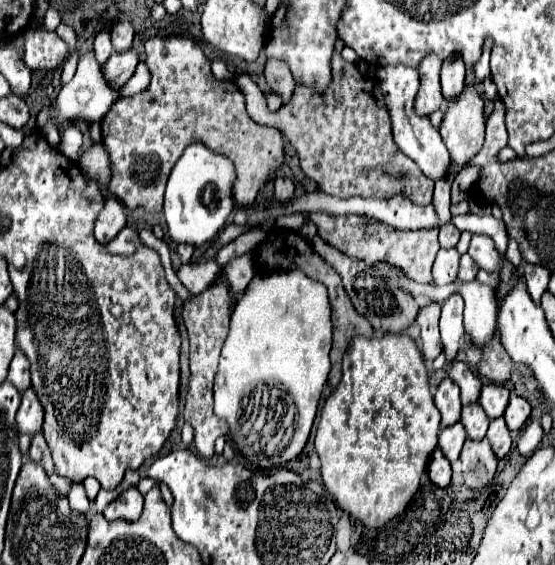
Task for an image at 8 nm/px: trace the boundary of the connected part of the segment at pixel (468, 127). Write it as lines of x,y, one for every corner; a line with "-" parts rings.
467,87
463,95
449,101
439,133
451,153
453,163
459,167
467,165
479,153
485,137
485,117
483,101
473,87

